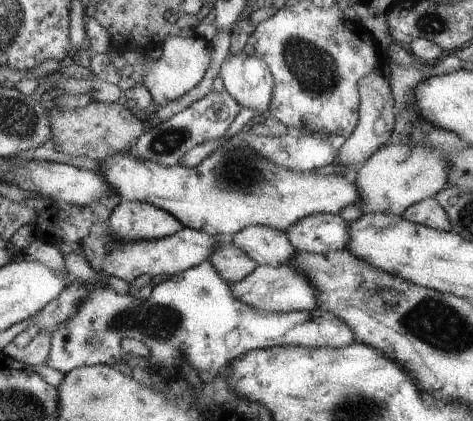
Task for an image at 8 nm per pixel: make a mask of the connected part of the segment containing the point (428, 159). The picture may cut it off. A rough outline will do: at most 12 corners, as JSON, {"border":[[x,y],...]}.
{"border":[[382,145],[357,170],[361,211],[402,216],[448,188],[441,151]]}

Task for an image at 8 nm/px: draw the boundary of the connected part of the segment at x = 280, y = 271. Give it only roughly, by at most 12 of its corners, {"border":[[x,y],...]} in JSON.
{"border":[[284,263],[230,284],[244,304],[287,313],[317,307],[315,288]]}

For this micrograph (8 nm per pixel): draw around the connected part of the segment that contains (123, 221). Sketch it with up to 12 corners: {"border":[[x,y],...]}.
{"border":[[121,198],[109,218],[123,241],[156,239],[183,224],[165,210]]}

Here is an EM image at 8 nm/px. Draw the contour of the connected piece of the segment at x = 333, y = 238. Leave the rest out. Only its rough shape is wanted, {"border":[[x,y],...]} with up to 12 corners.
{"border":[[339,214],[305,216],[284,232],[297,251],[346,249]]}

